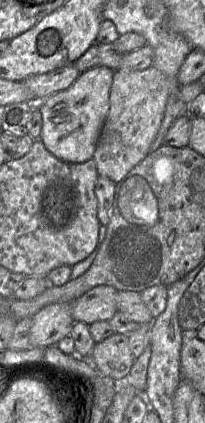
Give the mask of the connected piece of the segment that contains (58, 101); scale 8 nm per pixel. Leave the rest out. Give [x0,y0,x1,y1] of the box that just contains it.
[34,66,113,163]

